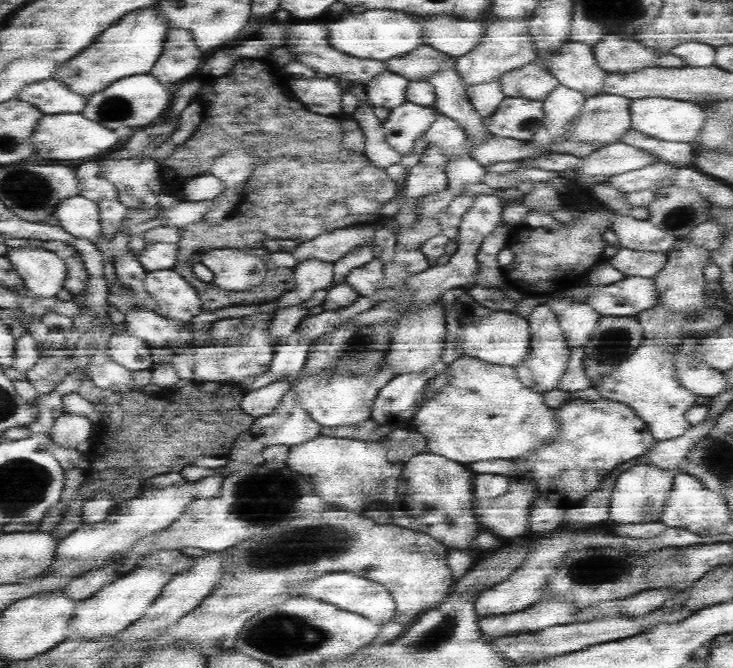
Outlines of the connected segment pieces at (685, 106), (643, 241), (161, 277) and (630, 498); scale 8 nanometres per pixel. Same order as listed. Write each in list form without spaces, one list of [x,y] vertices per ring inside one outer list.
[[[650,96],[650,98],[642,98],[642,100],[632,100],[630,112],[632,112],[632,128],[634,130],[650,134],[660,140],[668,140],[668,142],[690,142],[692,144],[702,134],[704,126],[708,126],[706,110],[700,104],[692,104],[686,100]]]
[[[616,216],[614,224],[612,224],[612,232],[620,238],[620,242],[628,244],[632,250],[670,252],[670,248],[678,242],[678,238],[674,238],[666,230],[654,226],[650,220],[636,220],[632,216]]]
[[[154,270],[146,272],[144,286],[150,296],[158,298],[162,308],[168,308],[168,318],[176,318],[178,322],[190,322],[192,316],[202,312],[202,302],[192,284],[172,270]]]
[[[642,464],[636,466],[628,472],[624,472],[618,482],[616,488],[612,490],[612,500],[610,500],[610,518],[614,522],[620,524],[628,524],[628,522],[658,522],[666,500],[668,500],[668,492],[672,492],[676,486],[676,472],[658,468],[654,464]]]

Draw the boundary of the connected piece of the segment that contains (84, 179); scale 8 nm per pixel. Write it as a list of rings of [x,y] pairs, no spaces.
[[[84,162],[76,170],[80,196],[92,202],[100,200],[118,200],[120,194],[114,184],[110,184],[106,178],[102,178],[102,166],[98,162]]]

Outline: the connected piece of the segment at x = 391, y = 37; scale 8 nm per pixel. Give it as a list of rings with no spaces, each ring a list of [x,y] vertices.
[[[366,10],[364,14],[346,14],[336,22],[328,22],[328,40],[332,48],[358,56],[358,58],[374,58],[386,60],[396,58],[402,54],[412,52],[416,46],[422,46],[422,24],[406,16],[406,12],[392,12],[392,10]]]

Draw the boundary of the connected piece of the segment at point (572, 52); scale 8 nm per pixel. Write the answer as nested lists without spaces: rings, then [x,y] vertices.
[[[566,42],[552,52],[542,52],[540,60],[560,80],[560,86],[584,92],[588,98],[602,94],[600,86],[608,72],[596,64],[590,44]]]

